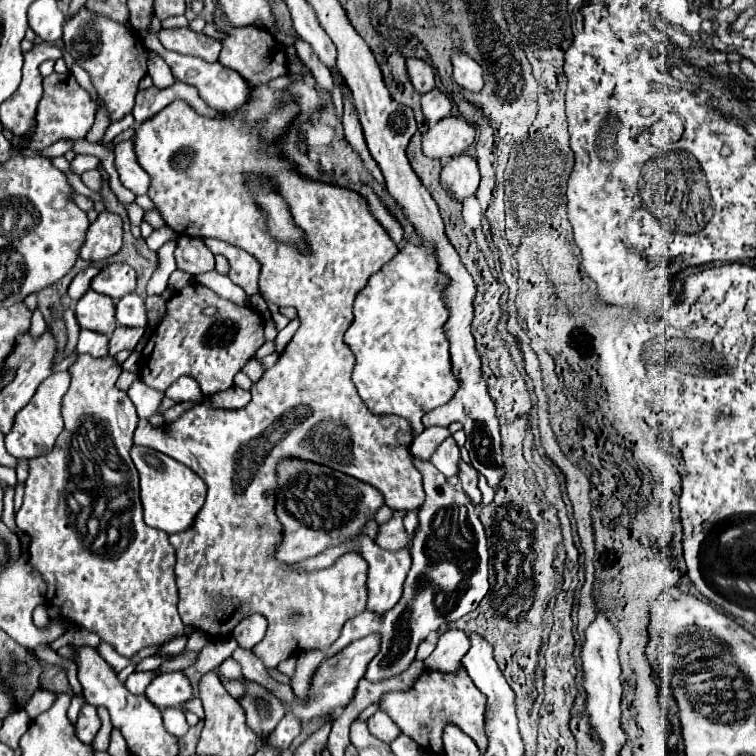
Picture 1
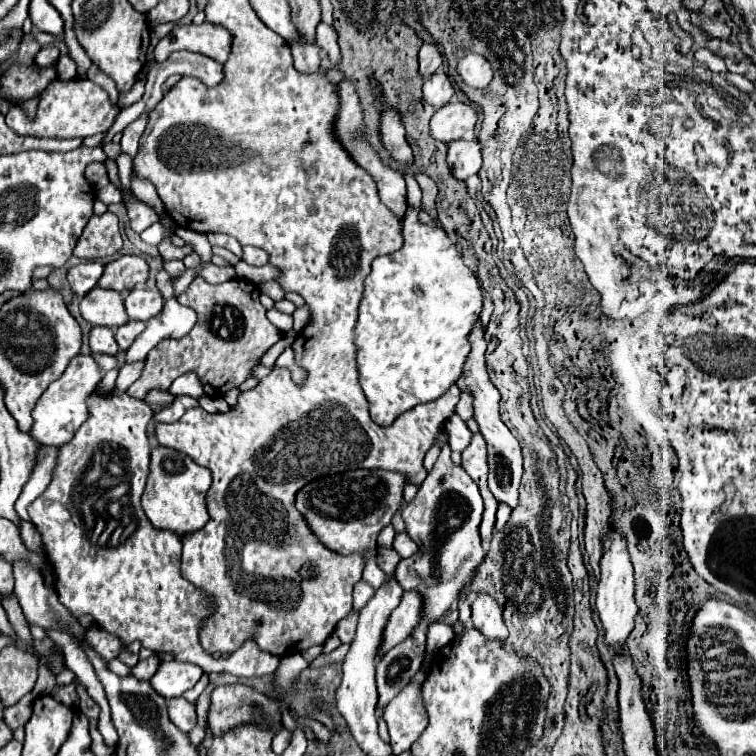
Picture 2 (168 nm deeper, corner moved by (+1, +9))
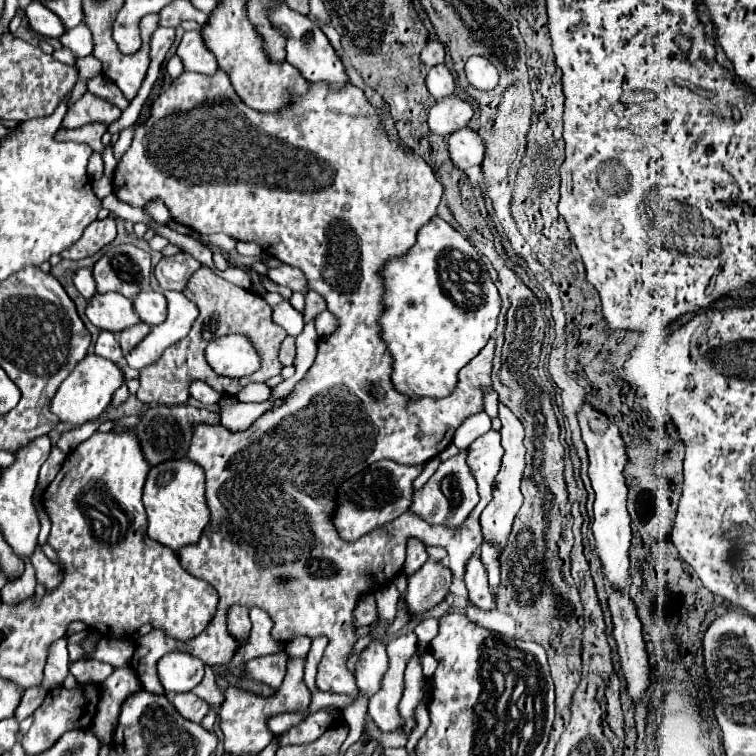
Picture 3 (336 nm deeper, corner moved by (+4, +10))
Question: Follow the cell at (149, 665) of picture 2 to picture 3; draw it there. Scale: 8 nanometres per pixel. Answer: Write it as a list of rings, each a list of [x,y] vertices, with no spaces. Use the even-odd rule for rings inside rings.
[[[128,666],[114,670],[106,678],[106,682],[102,684],[102,698],[100,698],[100,704],[98,704],[98,714],[92,722],[92,732],[96,734],[96,738],[102,744],[112,742],[112,734],[116,730],[120,706],[130,694],[134,694],[138,690],[140,690],[138,678]]]

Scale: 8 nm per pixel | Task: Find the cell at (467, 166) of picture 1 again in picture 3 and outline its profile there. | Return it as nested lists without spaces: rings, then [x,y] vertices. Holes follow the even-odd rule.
[[[470,128],[452,132],[448,138],[448,150],[450,150],[452,162],[460,170],[482,164],[482,158],[484,158],[484,142],[482,142],[480,134]]]

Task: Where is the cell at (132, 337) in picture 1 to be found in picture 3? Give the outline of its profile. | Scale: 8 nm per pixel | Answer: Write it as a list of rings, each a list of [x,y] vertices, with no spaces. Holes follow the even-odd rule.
[[[140,322],[140,324],[132,326],[132,328],[122,330],[122,332],[120,332],[120,346],[122,346],[122,352],[128,354],[134,346],[138,346],[138,342],[142,342],[142,340],[146,338],[148,332],[150,332],[150,326],[144,324],[144,322]]]

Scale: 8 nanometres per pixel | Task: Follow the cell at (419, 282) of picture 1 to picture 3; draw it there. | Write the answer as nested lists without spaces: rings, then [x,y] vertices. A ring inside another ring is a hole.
[[[432,218],[420,228],[418,240],[410,254],[406,254],[406,258],[396,258],[396,262],[390,260],[390,264],[384,266],[382,276],[386,282],[386,312],[380,318],[380,326],[382,338],[394,358],[394,386],[410,398],[448,396],[458,382],[458,370],[464,368],[474,356],[478,356],[498,324],[502,300],[482,256],[468,242],[468,238],[454,230],[446,220]]]

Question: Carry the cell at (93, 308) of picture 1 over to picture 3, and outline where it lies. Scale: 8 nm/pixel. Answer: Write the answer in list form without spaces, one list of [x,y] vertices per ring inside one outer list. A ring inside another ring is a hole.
[[[118,292],[96,294],[88,302],[86,316],[100,330],[108,330],[108,332],[114,332],[114,334],[140,322],[138,314],[134,314],[132,300],[124,298]]]

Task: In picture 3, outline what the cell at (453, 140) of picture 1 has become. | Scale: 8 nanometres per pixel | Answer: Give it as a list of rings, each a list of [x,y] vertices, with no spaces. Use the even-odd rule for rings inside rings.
[[[446,96],[438,100],[428,116],[428,126],[434,134],[450,136],[454,130],[460,130],[468,124],[472,118],[472,106],[466,100],[460,100],[458,96]]]

